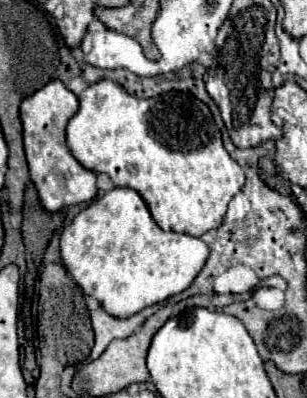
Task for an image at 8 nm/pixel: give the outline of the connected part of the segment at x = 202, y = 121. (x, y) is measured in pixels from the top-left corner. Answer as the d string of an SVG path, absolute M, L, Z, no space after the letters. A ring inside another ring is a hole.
M106 78L82 90L78 100L80 108L68 122L66 140L70 152L84 168L104 172L112 178L112 182L116 182L116 186L136 190L146 200L152 218L162 230L202 236L222 224L228 202L244 186L244 170L224 150L220 130L202 100L190 92L166 92L146 100L134 98L122 90L122 86Z

